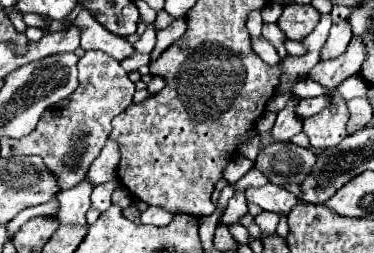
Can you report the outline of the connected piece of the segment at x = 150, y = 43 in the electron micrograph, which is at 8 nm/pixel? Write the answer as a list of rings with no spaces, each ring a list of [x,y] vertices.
[[[148,26],[146,32],[140,36],[140,40],[134,44],[136,52],[152,52],[156,46],[156,32]]]

